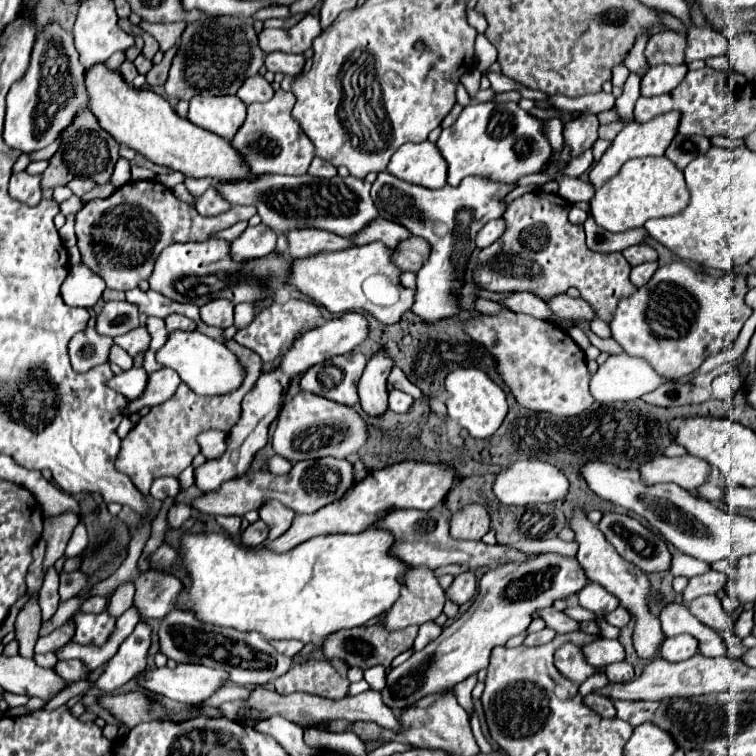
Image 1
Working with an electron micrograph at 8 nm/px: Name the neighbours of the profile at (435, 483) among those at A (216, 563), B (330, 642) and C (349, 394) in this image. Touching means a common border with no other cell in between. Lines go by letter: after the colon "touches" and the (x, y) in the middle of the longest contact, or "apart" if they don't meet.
A: touches (313, 537)
B: apart
C: apart

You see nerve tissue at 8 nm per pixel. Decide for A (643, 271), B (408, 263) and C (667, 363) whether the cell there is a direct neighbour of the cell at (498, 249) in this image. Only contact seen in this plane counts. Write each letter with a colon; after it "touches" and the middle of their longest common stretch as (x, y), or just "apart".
A: touches (631, 280)
B: apart
C: touches (618, 302)

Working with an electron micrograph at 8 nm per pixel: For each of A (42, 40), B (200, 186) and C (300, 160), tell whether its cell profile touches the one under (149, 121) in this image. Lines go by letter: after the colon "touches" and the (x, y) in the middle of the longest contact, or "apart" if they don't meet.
A: touches (85, 89)
B: touches (200, 177)
C: touches (242, 157)

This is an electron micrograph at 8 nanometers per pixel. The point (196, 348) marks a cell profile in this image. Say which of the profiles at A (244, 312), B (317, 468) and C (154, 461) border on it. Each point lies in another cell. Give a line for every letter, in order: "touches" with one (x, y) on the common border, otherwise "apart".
A: apart
B: apart
C: touches (224, 392)

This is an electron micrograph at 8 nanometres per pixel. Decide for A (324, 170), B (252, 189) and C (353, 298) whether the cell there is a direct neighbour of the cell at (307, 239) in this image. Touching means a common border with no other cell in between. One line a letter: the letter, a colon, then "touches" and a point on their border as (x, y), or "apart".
A: apart
B: touches (318, 229)
C: touches (324, 251)

